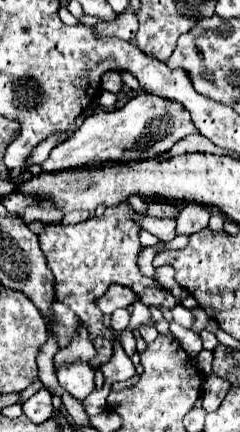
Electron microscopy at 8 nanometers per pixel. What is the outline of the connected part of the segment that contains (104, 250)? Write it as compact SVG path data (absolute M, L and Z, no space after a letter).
M120 204L114 208L106 208L104 216L94 216L74 226L64 226L60 222L48 224L46 230L40 234L40 248L46 256L48 268L54 274L56 298L62 304L66 304L70 310L74 310L76 316L86 324L88 336L92 342L100 336L114 344L112 358L98 367L105 377L103 387L92 392L82 402L88 416L95 416L106 410L108 407L106 399L114 382L125 381L136 375L135 367L124 352L116 334L102 322L104 314L96 304L102 292L106 292L112 282L118 282L122 286L134 286L134 292L138 292L138 296L142 298L142 302L146 302L148 308L172 312L178 306L178 300L170 292L162 290L152 278L146 278L144 274L140 274L138 264L136 264L136 256L142 248L138 242L140 226L130 218L130 210L132 210L130 204Z

